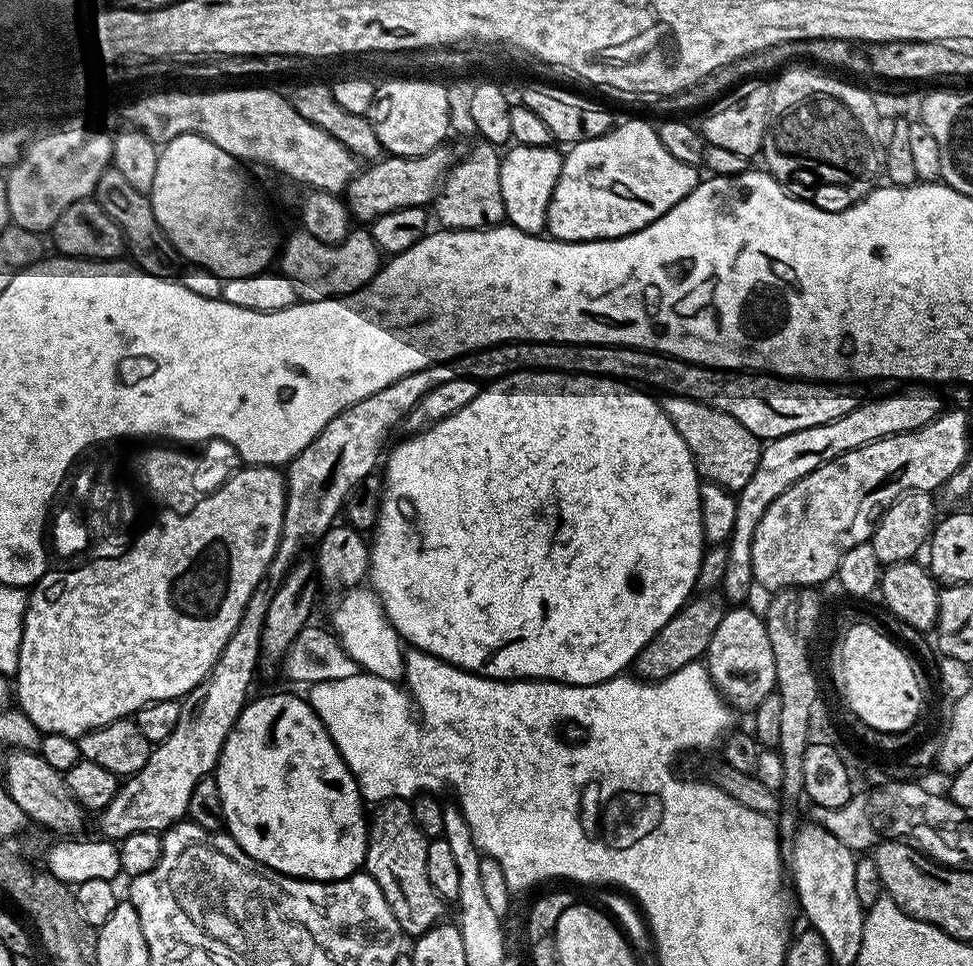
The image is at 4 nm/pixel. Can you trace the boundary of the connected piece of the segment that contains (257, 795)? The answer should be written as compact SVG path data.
M280 692L277 696L260 696L249 699L240 712L240 716L232 723L230 734L226 738L223 750L220 751L220 761L214 769L214 779L218 786L218 794L222 798L222 810L224 811L223 827L228 828L227 835L235 840L237 846L250 858L254 858L267 868L273 868L275 872L281 872L283 876L296 876L300 880L345 880L348 876L355 876L364 868L364 856L368 852L368 825L366 812L364 816L365 801L360 794L360 787L356 785L356 779L346 766L346 762L340 757L340 752L334 746L326 726L318 718L318 714L312 709L311 704L303 695L287 696Z

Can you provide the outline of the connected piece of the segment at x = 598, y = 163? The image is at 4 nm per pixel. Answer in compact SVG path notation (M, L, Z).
M628 120L625 124L617 123L606 134L602 134L593 140L583 140L577 144L571 145L563 153L564 165L562 166L562 174L558 178L558 182L554 186L554 194L550 198L550 206L548 207L548 222L546 232L551 239L565 240L566 242L582 242L583 240L617 240L620 236L628 236L632 232L642 230L650 222L654 222L658 218L662 218L662 214L670 211L678 202L682 202L682 198L686 198L696 189L698 183L697 169L686 162L678 162L678 158L666 151L666 146L662 146L662 142L658 138L656 128L648 125L644 120Z

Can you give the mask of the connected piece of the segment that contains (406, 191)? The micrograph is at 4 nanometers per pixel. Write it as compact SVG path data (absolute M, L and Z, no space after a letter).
M448 146L430 150L424 156L385 155L369 163L365 170L357 171L346 189L346 204L351 215L365 222L371 222L377 216L390 214L403 208L424 208L435 201L441 183L454 163L454 155Z

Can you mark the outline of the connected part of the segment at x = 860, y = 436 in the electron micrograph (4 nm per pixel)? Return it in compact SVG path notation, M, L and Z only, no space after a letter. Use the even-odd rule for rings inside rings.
M908 386L905 392L896 392L893 396L880 396L877 400L857 403L850 414L838 418L834 422L826 422L822 426L806 426L806 430L794 430L790 434L782 434L782 438L767 441L760 449L758 470L754 470L750 482L742 486L736 496L738 514L734 517L732 537L727 540L728 557L722 583L722 595L725 601L740 606L754 589L754 530L766 514L770 502L778 498L778 494L786 491L791 484L798 482L806 474L813 472L831 460L837 460L842 454L862 447L884 436L896 436L899 432L913 432L935 420L942 411L939 391L928 386Z

